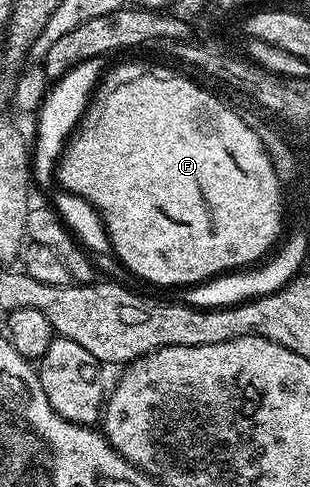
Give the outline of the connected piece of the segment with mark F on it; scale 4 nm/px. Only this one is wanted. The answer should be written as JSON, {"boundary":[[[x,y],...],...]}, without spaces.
{"boundary":[[[128,61],[125,65],[114,66],[113,69],[111,66],[111,68],[105,72],[100,84],[96,86],[93,92],[91,101],[88,102],[88,107],[84,111],[84,116],[80,118],[79,125],[76,126],[74,132],[69,136],[68,144],[65,145],[64,152],[60,155],[60,161],[56,164],[55,180],[57,182],[60,181],[58,185],[61,190],[80,196],[86,203],[92,205],[93,208],[96,209],[107,229],[111,252],[118,258],[119,264],[123,266],[125,270],[128,268],[134,276],[141,277],[142,280],[149,281],[152,285],[176,285],[175,287],[191,286],[202,281],[207,281],[208,278],[226,273],[228,270],[243,269],[247,266],[251,266],[253,263],[259,262],[282,237],[282,230],[280,231],[280,224],[284,221],[284,197],[280,194],[282,184],[279,181],[279,177],[274,173],[274,167],[271,166],[267,151],[263,149],[263,145],[259,141],[259,135],[257,135],[255,128],[253,128],[252,125],[244,123],[239,112],[235,113],[230,106],[223,105],[214,94],[207,93],[202,86],[195,85],[190,78],[183,77],[182,74],[175,73],[174,70],[167,69],[164,65],[147,65],[144,61]]]}

